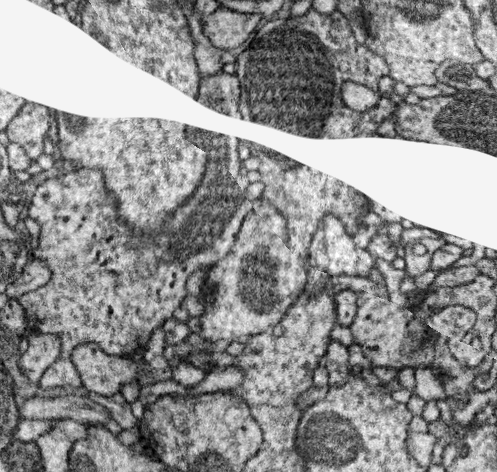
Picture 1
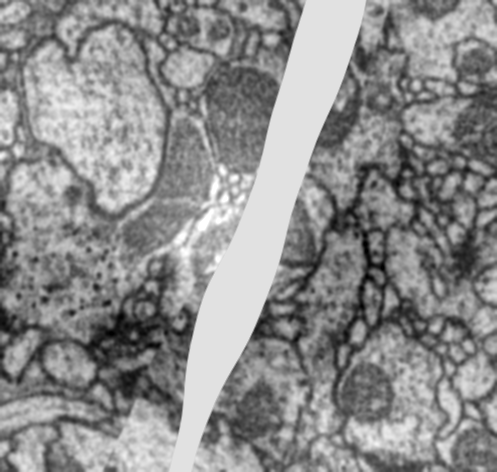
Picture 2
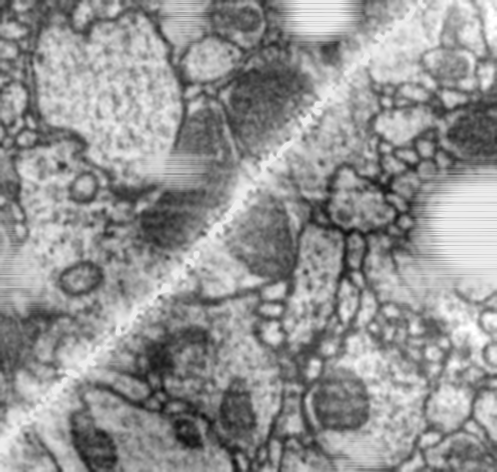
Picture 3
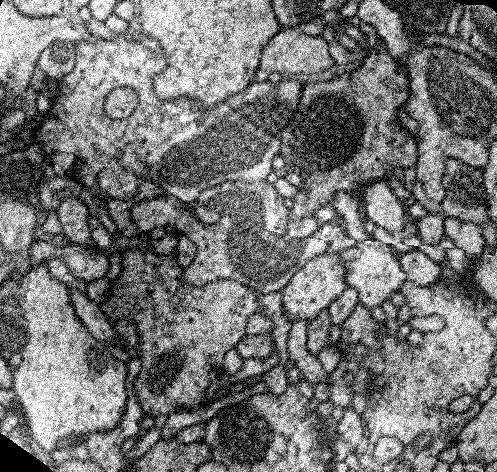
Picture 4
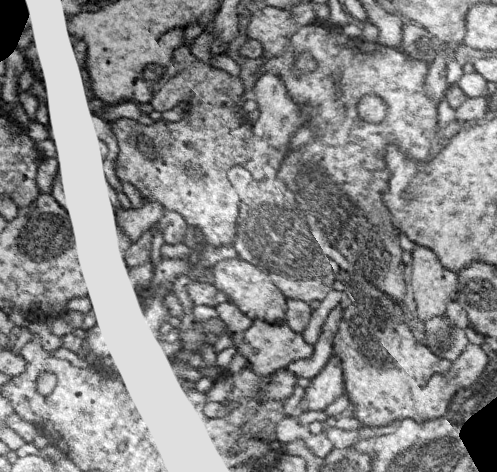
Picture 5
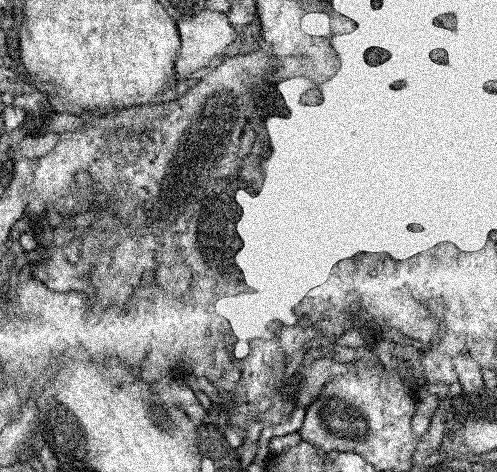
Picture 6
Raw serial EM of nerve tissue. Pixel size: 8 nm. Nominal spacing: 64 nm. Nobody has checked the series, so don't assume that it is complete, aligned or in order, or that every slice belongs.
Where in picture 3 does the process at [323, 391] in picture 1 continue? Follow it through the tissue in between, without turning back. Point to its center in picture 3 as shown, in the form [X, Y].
[313, 367]

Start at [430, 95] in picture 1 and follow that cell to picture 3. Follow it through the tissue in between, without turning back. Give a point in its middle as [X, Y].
[415, 94]

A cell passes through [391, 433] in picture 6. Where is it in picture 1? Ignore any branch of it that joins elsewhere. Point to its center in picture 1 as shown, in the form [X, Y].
[356, 436]

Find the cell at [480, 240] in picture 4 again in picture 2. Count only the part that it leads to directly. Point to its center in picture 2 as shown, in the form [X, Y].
[466, 89]

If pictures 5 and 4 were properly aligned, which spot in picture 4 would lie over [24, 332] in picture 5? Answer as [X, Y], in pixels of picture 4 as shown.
[341, 468]

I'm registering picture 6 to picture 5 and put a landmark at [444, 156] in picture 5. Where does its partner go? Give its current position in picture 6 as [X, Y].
[91, 104]

